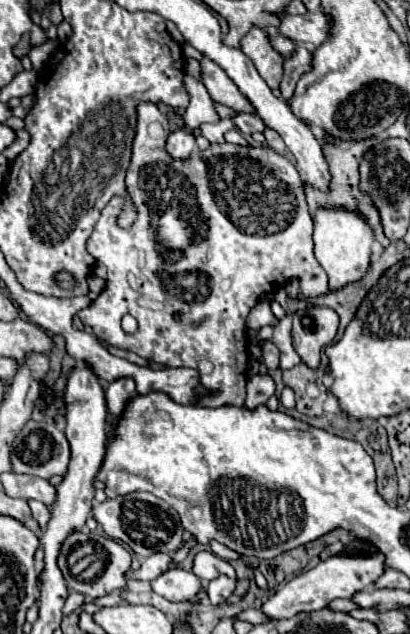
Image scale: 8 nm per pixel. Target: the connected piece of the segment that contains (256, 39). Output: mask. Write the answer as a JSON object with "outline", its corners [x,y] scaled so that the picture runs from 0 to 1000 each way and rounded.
{"outline":[[[615,44],[585,66],[585,79],[600,79],[600,88],[615,91],[629,117],[644,117],[644,126],[659,139],[678,139],[688,126],[688,88],[663,76],[654,57],[634,44]]]}

